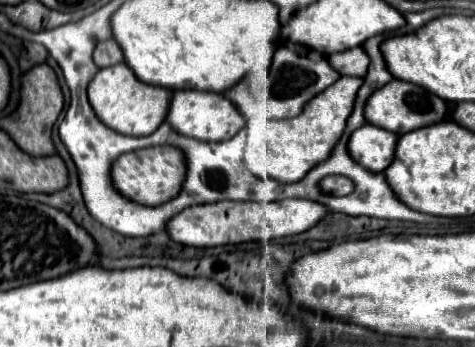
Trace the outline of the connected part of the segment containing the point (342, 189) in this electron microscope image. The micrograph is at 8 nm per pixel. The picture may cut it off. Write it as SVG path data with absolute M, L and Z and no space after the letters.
M326 176L320 184L320 190L326 192L326 194L332 194L332 196L346 196L352 192L352 182L344 176Z

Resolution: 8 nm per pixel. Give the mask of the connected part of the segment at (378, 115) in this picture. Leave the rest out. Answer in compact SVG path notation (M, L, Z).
M392 80L386 86L378 88L374 96L368 98L364 108L364 118L368 124L384 128L394 134L406 134L416 128L442 122L446 116L448 116L448 104L442 98L430 94L428 90L422 90L416 84L402 82L402 80Z

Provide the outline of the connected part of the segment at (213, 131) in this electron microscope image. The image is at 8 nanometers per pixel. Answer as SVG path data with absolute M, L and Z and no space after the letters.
M176 90L174 92L168 114L166 114L166 122L172 126L174 132L188 136L188 138L202 140L202 142L228 140L244 126L242 114L234 108L234 104L230 104L230 100L224 94L194 92L194 90Z

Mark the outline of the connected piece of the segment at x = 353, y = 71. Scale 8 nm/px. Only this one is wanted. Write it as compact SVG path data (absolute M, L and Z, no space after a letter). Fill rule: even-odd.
M350 48L346 52L338 52L334 56L328 56L330 66L342 74L342 76L364 76L366 68L368 68L368 60L366 60L366 52L362 52L362 48Z

